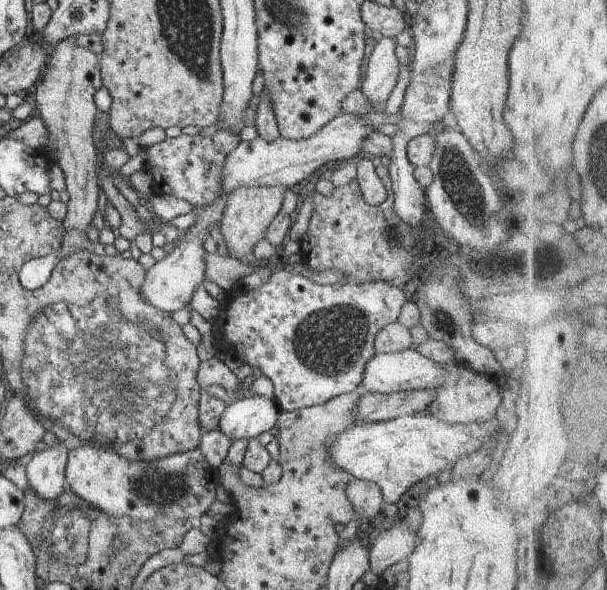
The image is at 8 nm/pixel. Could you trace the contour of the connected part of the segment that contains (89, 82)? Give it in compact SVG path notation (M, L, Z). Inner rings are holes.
M73 39L59 42L49 51L50 61L47 65L47 74L43 82L39 84L36 95L33 96L36 114L40 115L49 129L49 144L44 150L51 154L51 158L57 162L59 169L63 171L67 192L70 201L68 202L67 217L62 221L64 232L77 230L86 234L92 225L92 220L98 208L98 168L99 159L95 144L92 138L92 127L97 118L98 109L96 108L94 97L95 92L102 88L101 62L99 56L93 54L85 48L81 48Z

